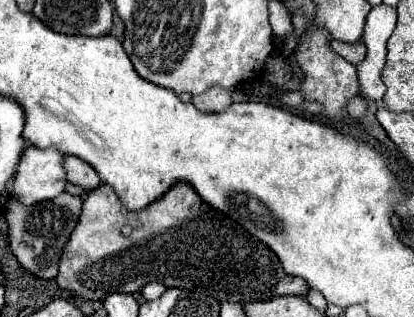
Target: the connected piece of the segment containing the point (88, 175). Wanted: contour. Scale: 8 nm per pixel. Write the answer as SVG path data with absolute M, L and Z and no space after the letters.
M65 156L65 170L67 170L69 182L81 186L87 192L101 186L99 174L87 162L83 162L83 160L75 158L75 156Z

